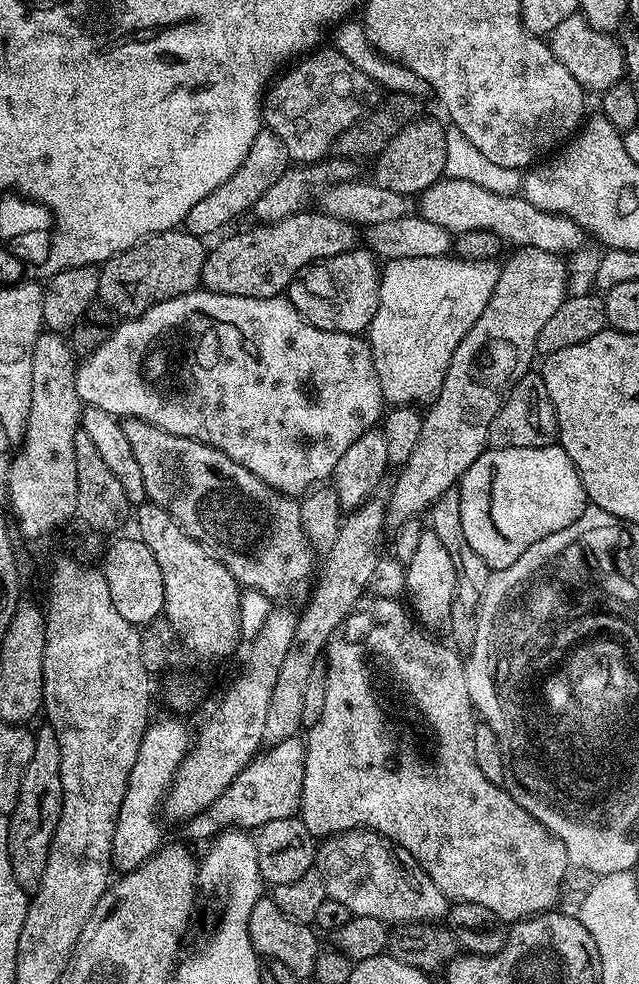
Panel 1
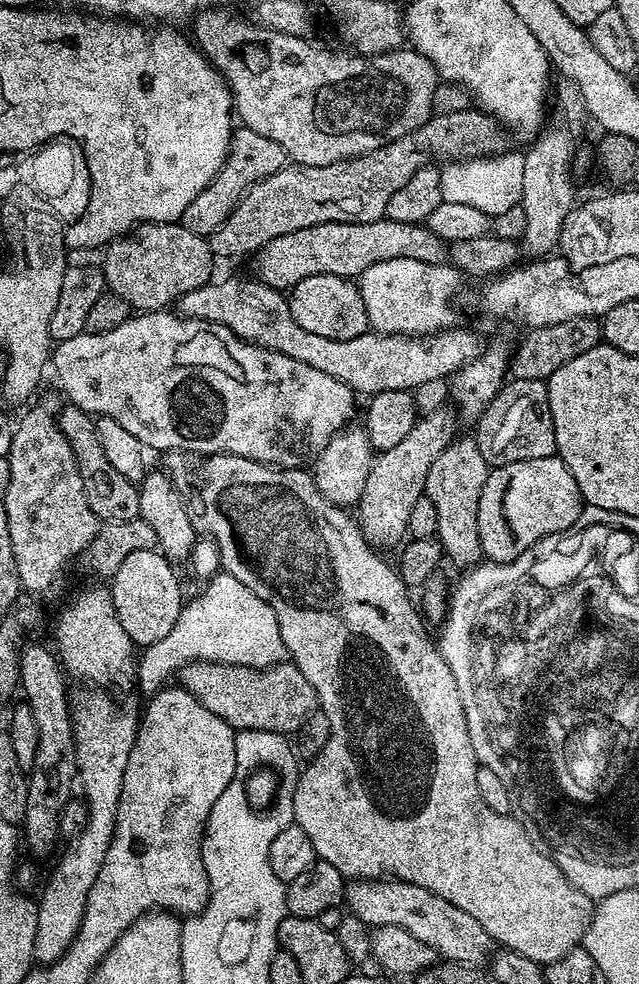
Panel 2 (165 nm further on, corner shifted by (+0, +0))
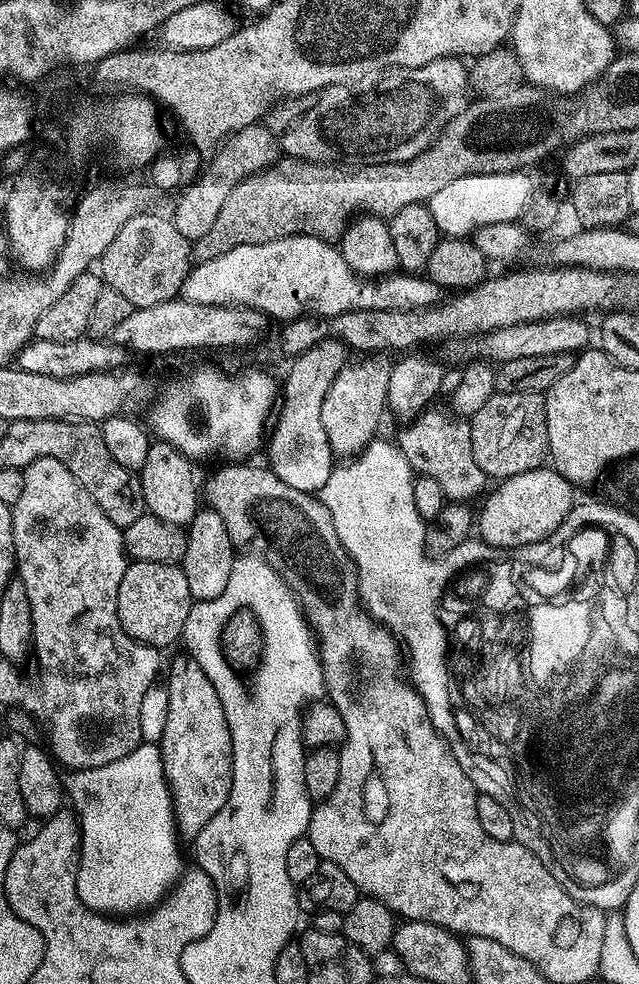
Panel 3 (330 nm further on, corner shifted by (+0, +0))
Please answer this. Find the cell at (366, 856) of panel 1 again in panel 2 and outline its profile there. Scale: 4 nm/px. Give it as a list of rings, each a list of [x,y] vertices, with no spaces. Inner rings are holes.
[[[365,878],[349,883],[344,890],[343,903],[348,904],[347,911],[357,916],[364,924],[378,926],[402,926],[402,930],[410,930],[418,942],[426,942],[436,951],[437,957],[454,964],[484,966],[494,952],[494,941],[482,930],[482,926],[466,914],[466,910],[458,910],[446,898],[438,898],[430,890],[422,886],[414,886],[405,880],[395,878]]]

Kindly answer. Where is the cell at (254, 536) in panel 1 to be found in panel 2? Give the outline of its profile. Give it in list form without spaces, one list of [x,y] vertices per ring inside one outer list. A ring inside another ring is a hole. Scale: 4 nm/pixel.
[[[174,448],[170,452],[163,453],[162,471],[168,476],[170,482],[174,486],[174,490],[178,494],[178,498],[182,498],[182,506],[186,510],[186,514],[190,518],[190,522],[194,526],[194,530],[201,536],[210,539],[214,542],[214,546],[218,546],[218,554],[220,555],[220,568],[225,572],[229,572],[234,578],[238,578],[238,582],[242,582],[242,586],[246,586],[246,590],[250,590],[254,594],[258,594],[258,598],[262,598],[262,602],[266,602],[270,606],[270,610],[274,610],[274,618],[278,618],[278,630],[282,634],[282,642],[284,643],[284,651],[290,657],[291,663],[295,664],[298,670],[302,670],[302,674],[306,674],[306,682],[310,682],[310,686],[314,686],[316,691],[316,698],[319,707],[326,714],[326,718],[330,718],[330,738],[326,742],[326,746],[320,751],[317,756],[311,760],[307,765],[308,768],[296,780],[296,788],[291,789],[292,794],[292,818],[296,825],[302,830],[306,830],[306,838],[310,838],[310,843],[314,846],[317,857],[319,859],[330,862],[330,866],[334,866],[334,870],[338,870],[345,878],[351,878],[353,881],[363,880],[365,878],[392,878],[398,880],[405,880],[414,886],[422,886],[426,890],[430,890],[434,894],[438,894],[438,898],[446,898],[446,902],[450,902],[454,906],[458,906],[458,910],[466,910],[466,914],[470,914],[470,918],[475,918],[482,926],[482,930],[486,930],[486,934],[491,936],[493,941],[501,949],[508,949],[532,959],[534,963],[547,966],[553,964],[558,958],[562,958],[567,952],[572,952],[584,939],[584,931],[588,929],[588,921],[592,918],[592,910],[594,907],[593,901],[586,894],[582,894],[582,890],[575,888],[572,883],[566,878],[566,874],[558,867],[556,861],[552,859],[551,855],[543,847],[536,845],[527,836],[526,830],[511,814],[494,814],[494,810],[490,810],[490,806],[486,806],[486,802],[482,802],[482,794],[478,794],[478,761],[476,761],[476,748],[472,745],[472,736],[468,733],[468,716],[466,711],[466,700],[462,695],[462,687],[455,680],[454,674],[447,665],[446,658],[441,654],[437,641],[428,637],[428,632],[424,629],[426,620],[423,615],[412,605],[410,589],[407,584],[400,578],[400,573],[395,567],[392,568],[384,560],[379,560],[375,556],[377,553],[373,547],[364,539],[360,533],[360,528],[354,522],[350,522],[343,516],[341,509],[337,505],[331,504],[327,498],[320,491],[316,489],[316,482],[312,479],[311,471],[304,468],[273,468],[270,464],[259,464],[253,460],[247,460],[241,456],[229,456],[227,454],[205,454],[202,452],[187,452],[181,448]]]

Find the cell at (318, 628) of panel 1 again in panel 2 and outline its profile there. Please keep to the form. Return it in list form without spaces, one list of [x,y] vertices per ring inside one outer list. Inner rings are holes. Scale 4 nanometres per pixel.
[[[442,407],[434,414],[420,416],[410,434],[406,434],[398,446],[390,446],[390,450],[379,453],[373,459],[370,478],[366,478],[360,500],[354,506],[354,523],[360,528],[364,539],[377,549],[396,543],[399,545],[408,536],[410,509],[424,495],[426,474],[430,466],[434,466],[434,458],[438,458],[438,454],[446,450],[454,439],[453,413],[448,411],[447,407]]]

